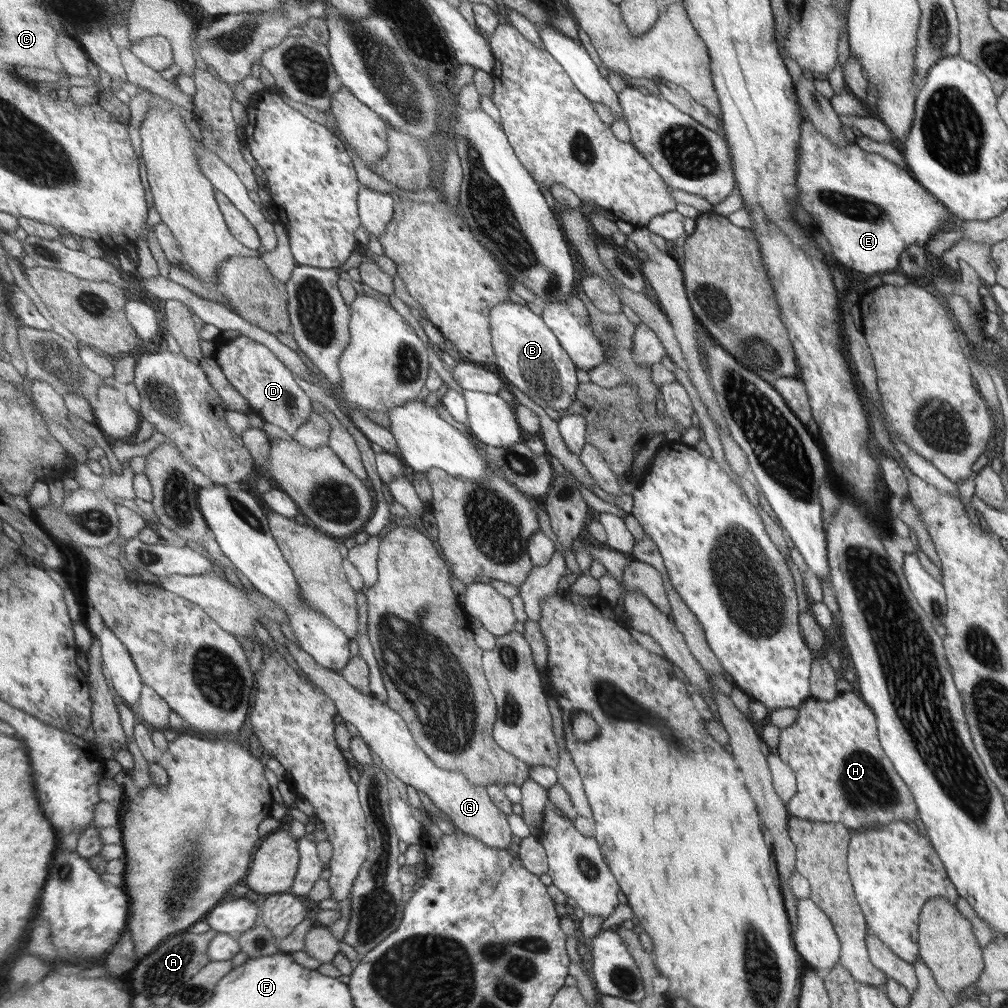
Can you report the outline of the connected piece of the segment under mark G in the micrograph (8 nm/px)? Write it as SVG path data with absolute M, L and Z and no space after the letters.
M285 638L288 653L294 658L298 667L316 684L331 700L337 704L339 715L351 724L356 724L361 737L372 748L375 757L383 762L407 786L413 786L428 795L439 812L455 823L459 830L482 840L491 848L507 849L513 842L513 832L507 822L507 814L501 812L488 793L487 787L473 786L461 771L443 770L418 745L407 721L395 712L388 704L381 704L374 697L363 694L351 686L339 671L331 670L319 664L306 650L295 646Z

